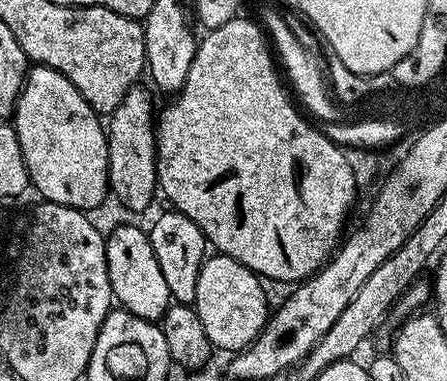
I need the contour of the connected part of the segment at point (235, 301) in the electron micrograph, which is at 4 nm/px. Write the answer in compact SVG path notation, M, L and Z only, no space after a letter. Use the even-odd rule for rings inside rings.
M213 254L206 259L205 265L199 270L199 282L195 286L195 309L214 349L222 348L228 354L236 354L247 348L260 334L271 315L271 304L269 308L264 286L262 277L235 258Z

